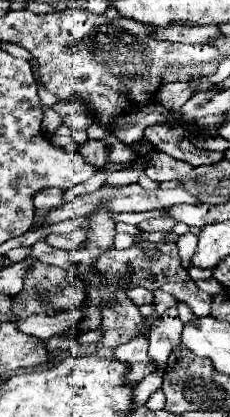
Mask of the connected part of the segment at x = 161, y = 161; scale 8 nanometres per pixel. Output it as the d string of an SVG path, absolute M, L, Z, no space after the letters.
M154 153L152 155L152 161L146 169L146 175L152 179L152 181L172 181L172 179L182 179L188 171L192 171L194 167L190 163L184 163L184 161L178 161L166 153Z

